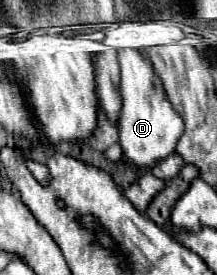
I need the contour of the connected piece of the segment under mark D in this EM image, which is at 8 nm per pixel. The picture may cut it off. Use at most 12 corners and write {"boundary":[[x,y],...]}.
{"boundary":[[121,49],[121,149],[137,167],[185,129],[141,51]]}

